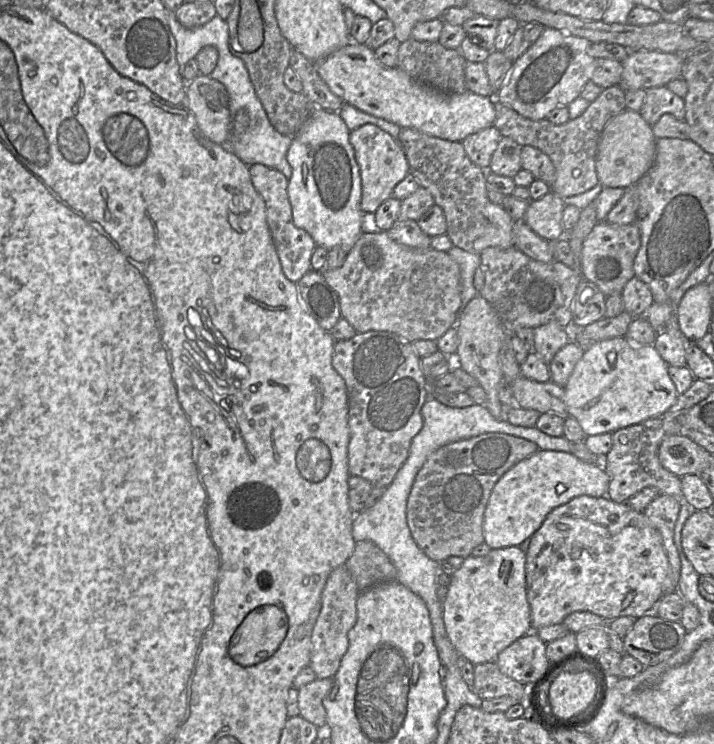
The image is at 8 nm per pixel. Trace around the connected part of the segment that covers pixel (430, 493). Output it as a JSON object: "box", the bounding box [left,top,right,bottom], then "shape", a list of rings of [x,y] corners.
{"box":[406,433,539,562],"shape":[[[485,433],[469,439],[460,440],[442,446],[436,451],[434,451],[432,454],[430,454],[415,477],[411,491],[409,493],[407,508],[406,508],[407,524],[411,531],[412,537],[417,543],[417,545],[419,546],[419,548],[430,559],[437,562],[442,562],[443,560],[447,560],[447,558],[449,558],[450,556],[460,556],[466,558],[472,555],[473,549],[479,544],[484,542],[484,536],[483,536],[484,513],[491,491],[495,486],[496,482],[501,478],[501,476],[505,472],[507,472],[515,464],[527,458],[528,456],[534,454],[538,450],[539,450],[538,446],[534,442],[529,441],[527,439],[523,439],[503,433]]]}

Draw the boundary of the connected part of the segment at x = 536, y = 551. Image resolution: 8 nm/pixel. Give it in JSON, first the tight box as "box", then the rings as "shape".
{"box":[526,496,669,630],"shape":[[[578,496],[568,503],[554,508],[545,518],[540,528],[531,536],[528,550],[526,551],[526,593],[531,610],[532,630],[563,623],[569,614],[576,611],[588,611],[594,613],[606,621],[612,621],[622,616],[642,617],[654,611],[658,601],[662,597],[662,586],[667,577],[669,562],[663,547],[659,531],[650,523],[643,512],[633,510],[627,503],[616,503],[607,496],[590,497]]]}

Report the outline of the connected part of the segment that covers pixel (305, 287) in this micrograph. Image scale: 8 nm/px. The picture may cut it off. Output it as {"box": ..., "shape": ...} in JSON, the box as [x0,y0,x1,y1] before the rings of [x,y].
{"box":[297,270,342,332],"shape":[[[310,270],[297,283],[306,311],[321,328],[330,332],[342,317],[337,293],[319,271]]]}

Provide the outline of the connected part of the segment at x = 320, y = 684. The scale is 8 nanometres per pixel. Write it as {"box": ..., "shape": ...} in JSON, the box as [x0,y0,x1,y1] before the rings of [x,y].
{"box":[298,678,333,728],"shape":[[[316,678],[298,689],[299,715],[318,728],[326,724],[323,699],[330,692],[332,686],[333,678]]]}

